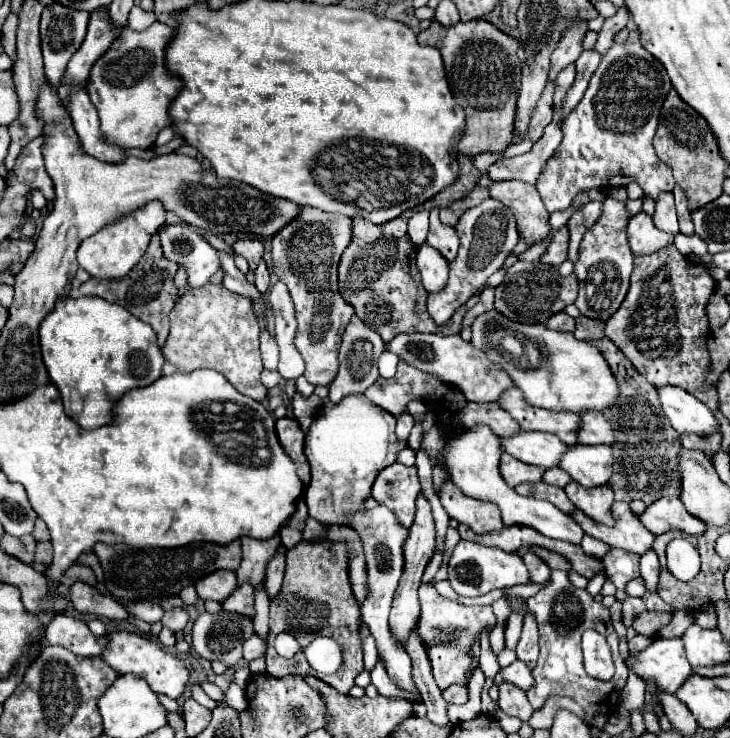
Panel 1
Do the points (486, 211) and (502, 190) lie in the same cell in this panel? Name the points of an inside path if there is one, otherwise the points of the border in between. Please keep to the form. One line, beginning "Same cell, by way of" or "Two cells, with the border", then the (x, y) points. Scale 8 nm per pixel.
Two cells, with the border (489, 196), (501, 201), (512, 209), (516, 216), (518, 227), (521, 230), (521, 239)

